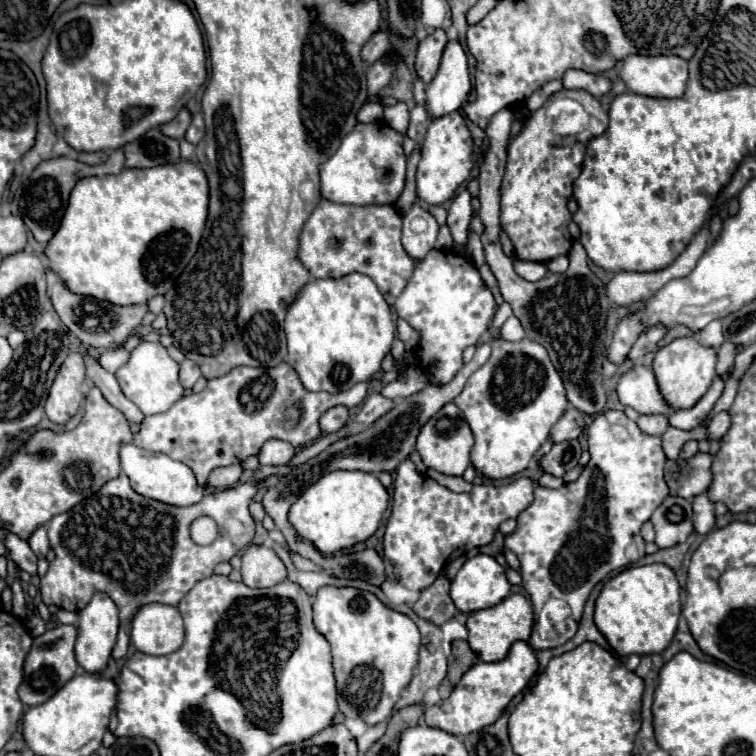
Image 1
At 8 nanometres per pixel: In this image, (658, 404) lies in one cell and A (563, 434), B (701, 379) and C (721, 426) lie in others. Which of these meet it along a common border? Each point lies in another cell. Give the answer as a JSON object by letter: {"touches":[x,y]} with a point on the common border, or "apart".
{"A":"apart","B":{"touches":[659,387]},"C":"apart"}

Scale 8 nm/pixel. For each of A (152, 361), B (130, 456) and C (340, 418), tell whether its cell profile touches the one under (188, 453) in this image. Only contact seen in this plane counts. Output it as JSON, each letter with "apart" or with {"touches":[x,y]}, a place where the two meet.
{"A":{"touches":[167,410]},"B":{"touches":[173,459]},"C":{"touches":[327,410]}}

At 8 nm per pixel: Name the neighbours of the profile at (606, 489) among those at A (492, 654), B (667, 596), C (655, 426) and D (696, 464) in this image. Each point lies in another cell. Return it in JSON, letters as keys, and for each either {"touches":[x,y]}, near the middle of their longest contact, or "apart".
{"A":{"touches":[532,606]},"B":{"touches":[619,570]},"C":{"touches":[644,431]},"D":{"touches":[665,478]}}

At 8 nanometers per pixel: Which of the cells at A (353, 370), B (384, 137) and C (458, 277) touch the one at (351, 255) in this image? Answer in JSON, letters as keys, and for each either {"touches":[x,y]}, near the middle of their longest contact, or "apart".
{"A":{"touches":[361,273]},"B":{"touches":[355,204]},"C":{"touches":[406,284]}}

